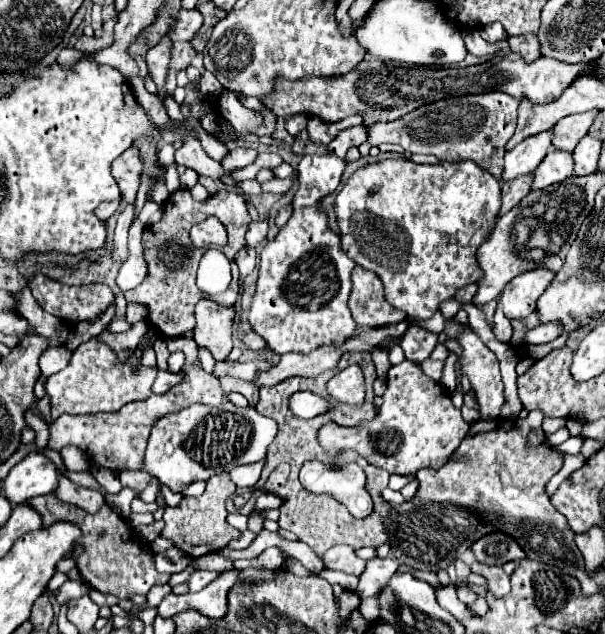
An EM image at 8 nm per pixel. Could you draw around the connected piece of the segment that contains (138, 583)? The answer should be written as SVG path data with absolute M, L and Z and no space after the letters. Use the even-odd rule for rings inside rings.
M54 493L34 497L28 501L28 505L38 509L38 513L42 515L44 527L48 527L56 521L74 521L82 529L82 539L78 543L84 545L86 551L84 551L84 555L78 557L76 565L78 565L82 579L90 587L123 600L130 599L132 595L150 591L150 587L154 587L154 585L168 582L170 576L159 573L155 569L154 559L140 551L134 531L128 527L128 523L124 519L120 519L120 515L110 505L104 505L98 513L90 515L84 509L80 509L78 505L66 505L64 501L58 501L58 497ZM102 531L104 531L104 535L102 535ZM138 569L144 569L144 571L138 571Z

